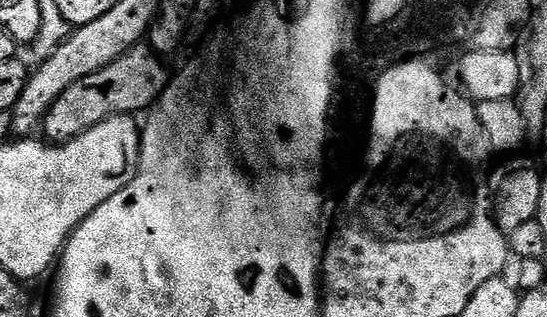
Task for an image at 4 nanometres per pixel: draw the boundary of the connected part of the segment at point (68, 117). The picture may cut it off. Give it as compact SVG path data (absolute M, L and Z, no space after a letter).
M136 46L93 74L85 74L85 78L73 82L55 99L53 106L49 106L43 116L42 135L52 144L64 144L66 140L105 122L109 116L146 113L169 83L167 68L158 59L162 60L150 47Z

